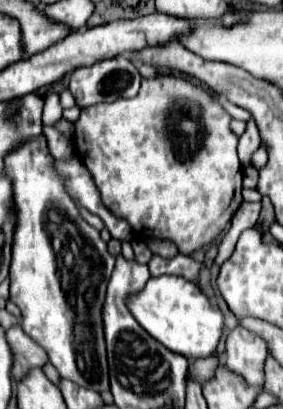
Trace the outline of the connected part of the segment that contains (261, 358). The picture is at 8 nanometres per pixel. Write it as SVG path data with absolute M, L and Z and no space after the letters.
M237 325L225 341L225 353L223 363L231 371L239 373L249 385L263 385L265 373L263 363L267 357L267 343L259 339L253 331L247 331L245 327Z

